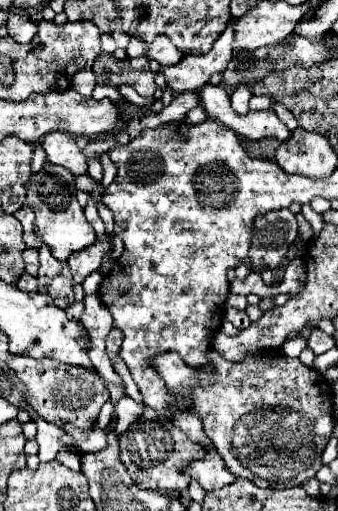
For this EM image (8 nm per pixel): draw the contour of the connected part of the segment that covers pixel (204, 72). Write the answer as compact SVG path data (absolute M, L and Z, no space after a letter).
M228 24L228 28L218 36L210 52L184 56L182 62L162 68L170 88L176 94L198 92L214 72L222 72L226 68L228 60L232 58L232 40L234 28L232 24Z

